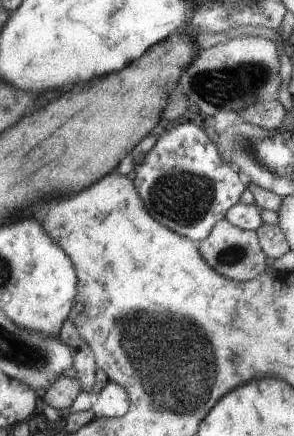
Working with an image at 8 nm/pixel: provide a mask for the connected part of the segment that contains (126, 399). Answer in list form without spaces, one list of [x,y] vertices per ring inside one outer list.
[[[109,380],[98,394],[91,407],[96,417],[122,417],[130,408],[130,394],[124,386]]]

